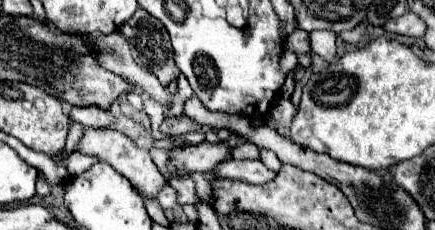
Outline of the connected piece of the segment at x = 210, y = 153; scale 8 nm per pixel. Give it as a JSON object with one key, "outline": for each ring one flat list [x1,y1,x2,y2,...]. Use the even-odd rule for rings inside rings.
{"outline":[[202,142,196,146,172,150,152,148,150,156,154,164,160,168,160,172,164,172,164,178,168,180,168,176,188,176,192,172,206,174,214,170,216,164,230,156,230,148,224,142,218,144]]}

